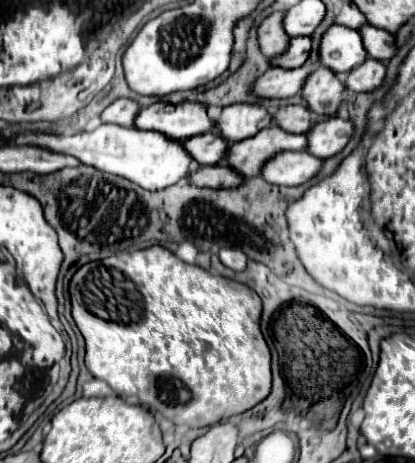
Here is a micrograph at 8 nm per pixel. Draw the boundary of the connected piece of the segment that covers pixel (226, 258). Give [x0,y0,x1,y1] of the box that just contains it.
[219,249,247,271]

